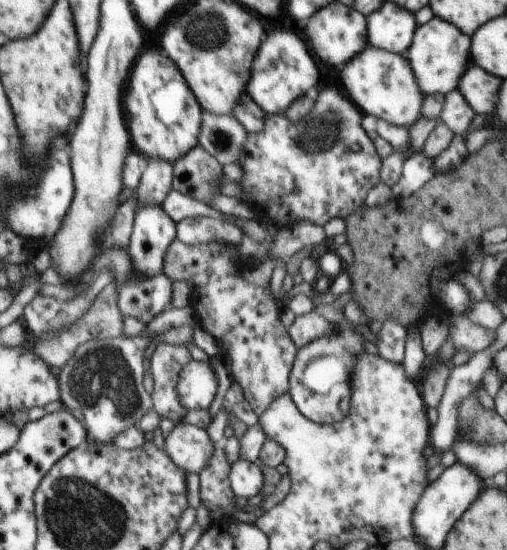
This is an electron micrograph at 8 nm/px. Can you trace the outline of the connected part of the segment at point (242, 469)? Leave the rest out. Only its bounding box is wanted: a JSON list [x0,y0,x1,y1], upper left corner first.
[228,459,264,498]

